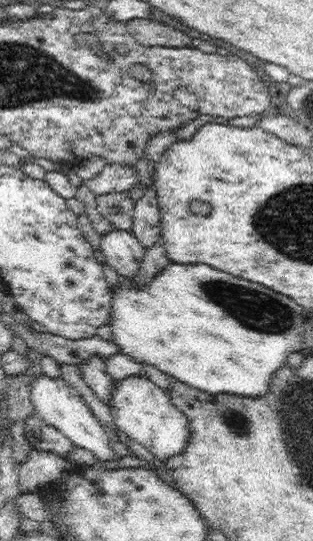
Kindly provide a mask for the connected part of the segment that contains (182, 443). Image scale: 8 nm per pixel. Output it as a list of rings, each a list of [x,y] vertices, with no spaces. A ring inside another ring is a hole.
[[[146,374],[132,375],[114,382],[110,407],[117,428],[161,461],[182,454],[190,444],[191,425],[187,416],[172,402],[169,393],[150,381]]]

